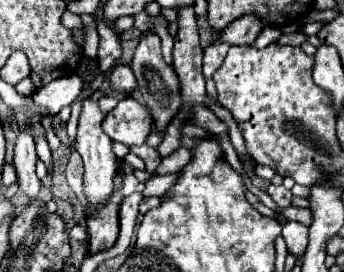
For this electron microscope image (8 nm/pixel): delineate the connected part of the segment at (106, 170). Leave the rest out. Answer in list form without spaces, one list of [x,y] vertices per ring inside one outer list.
[[[87,97],[83,101],[83,109],[79,115],[79,129],[77,129],[77,141],[75,141],[75,151],[83,157],[85,163],[85,193],[87,193],[87,201],[89,201],[89,215],[103,205],[103,201],[107,201],[107,197],[113,191],[113,177],[117,173],[117,157],[113,153],[113,141],[103,133],[101,129],[101,121],[105,119],[105,113],[99,109],[97,101],[93,101],[91,97]]]

